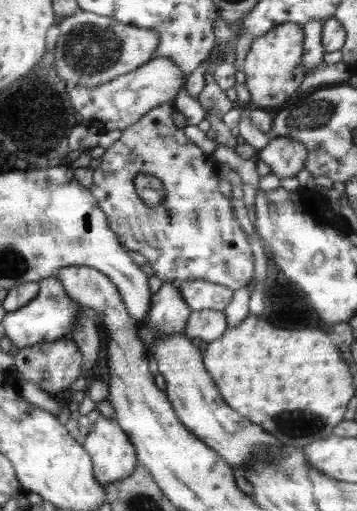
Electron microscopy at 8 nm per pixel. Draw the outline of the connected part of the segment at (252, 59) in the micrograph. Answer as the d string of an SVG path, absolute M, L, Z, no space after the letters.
M285 22L252 41L242 64L242 72L246 76L245 85L250 92L251 102L258 108L281 105L300 88L306 74L306 67L302 65L304 35L303 25Z

